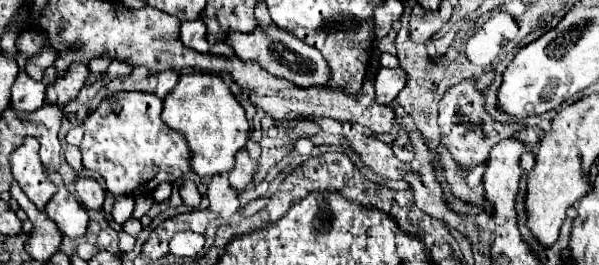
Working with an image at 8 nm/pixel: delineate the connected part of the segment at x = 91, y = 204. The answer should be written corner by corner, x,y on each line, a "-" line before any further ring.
76,178
76,192
88,210
100,210
104,204
104,190
94,178

